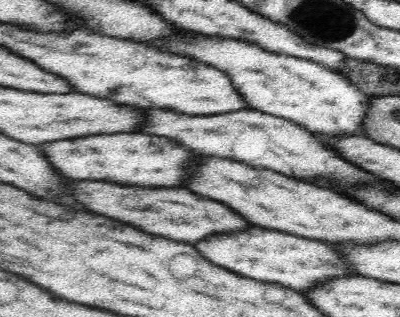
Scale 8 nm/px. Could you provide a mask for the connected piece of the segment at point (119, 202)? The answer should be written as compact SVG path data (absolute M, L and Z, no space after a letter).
M71 182L71 190L75 192L77 202L81 202L85 208L97 214L131 222L133 226L149 234L171 238L177 242L195 244L215 234L231 234L231 232L245 232L257 228L255 224L247 222L243 216L235 214L229 206L193 194L189 190L143 190L143 188L101 184L101 182Z

